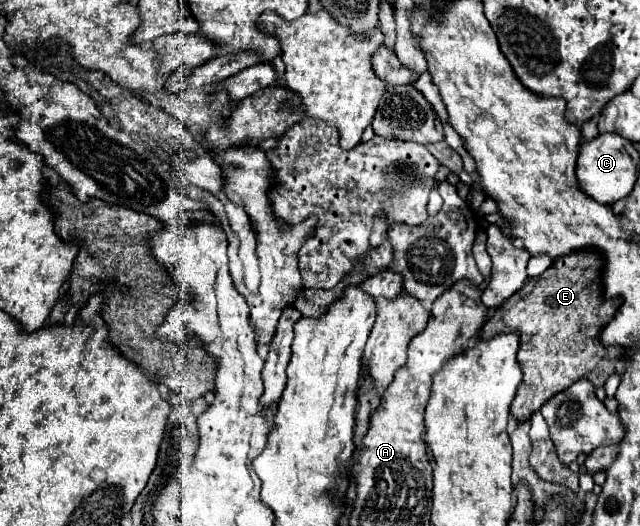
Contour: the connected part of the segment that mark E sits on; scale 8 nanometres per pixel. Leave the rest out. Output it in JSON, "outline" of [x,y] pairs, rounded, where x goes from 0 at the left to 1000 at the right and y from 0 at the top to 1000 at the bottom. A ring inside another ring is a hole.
{"outline":[[[925,475],[897,479],[891,487],[872,490],[850,521],[825,532],[803,563],[797,563],[797,570],[791,570],[781,586],[775,586],[772,601],[753,620],[747,639],[750,646],[763,646],[769,643],[769,635],[784,635],[784,631],[803,631],[813,643],[809,688],[816,696],[819,719],[816,719],[816,730],[809,734],[803,768],[797,776],[797,791],[806,802],[828,798],[831,787],[841,783],[863,753],[891,738],[906,719],[919,719],[931,738],[944,734],[947,719],[959,707],[953,692],[963,696],[963,688],[975,681],[972,662],[944,662],[934,650],[941,624],[956,608],[956,597],[944,597],[938,510],[941,510],[941,494]]]}

